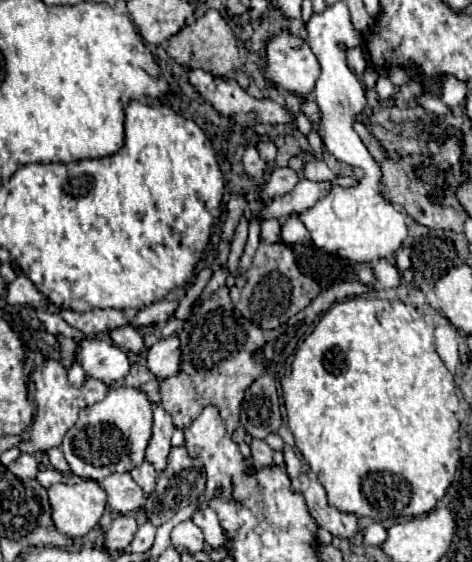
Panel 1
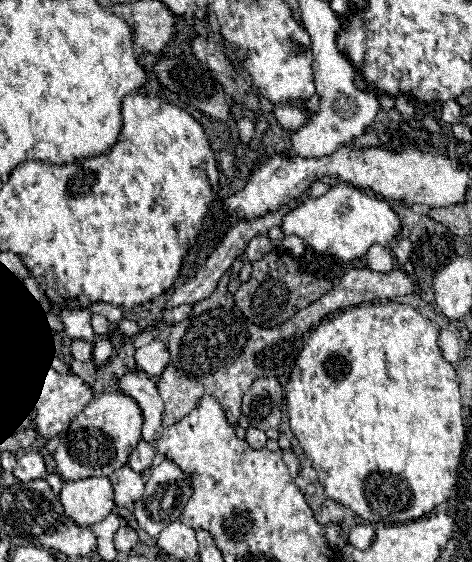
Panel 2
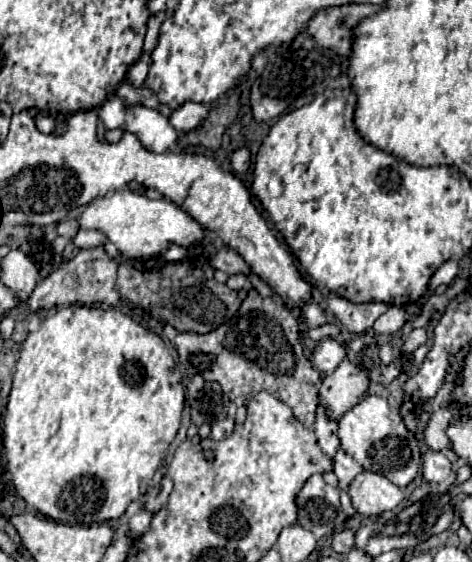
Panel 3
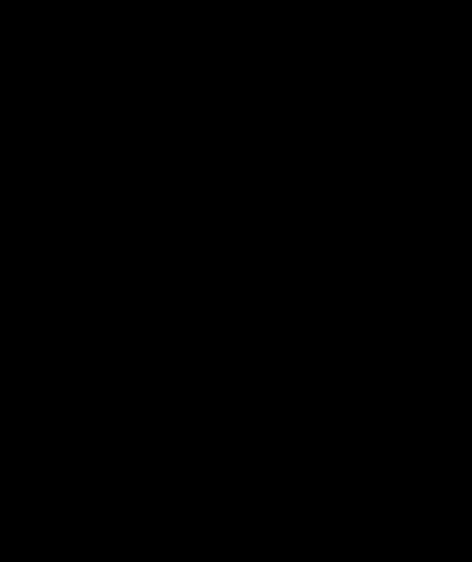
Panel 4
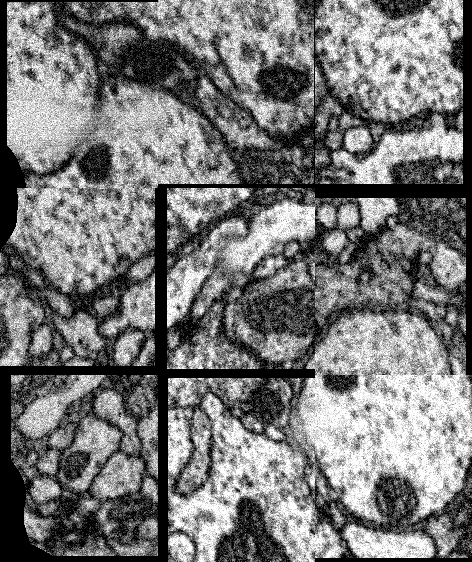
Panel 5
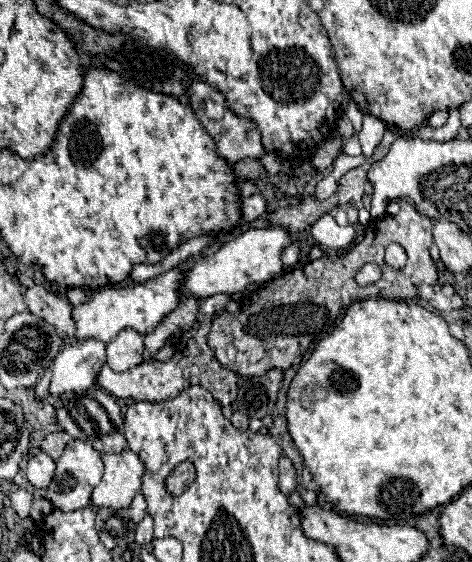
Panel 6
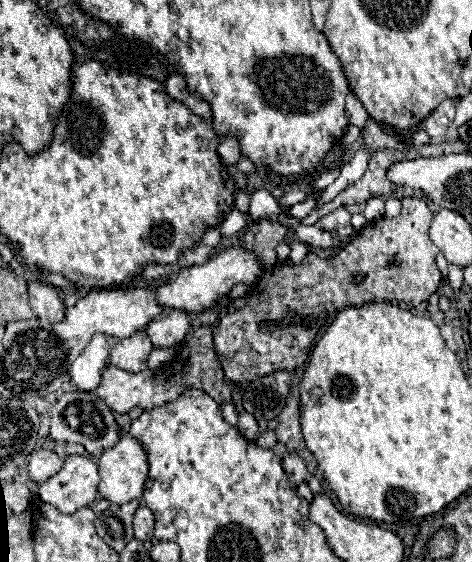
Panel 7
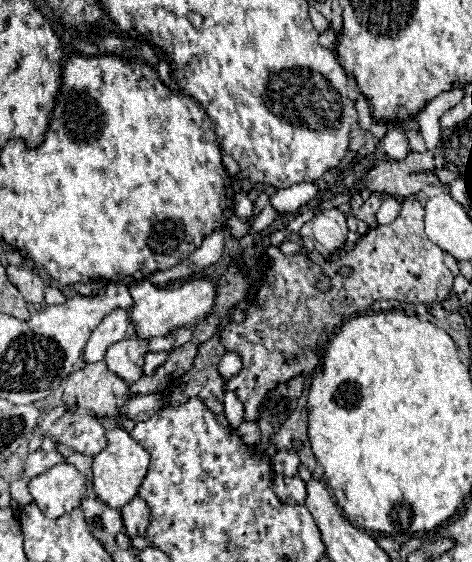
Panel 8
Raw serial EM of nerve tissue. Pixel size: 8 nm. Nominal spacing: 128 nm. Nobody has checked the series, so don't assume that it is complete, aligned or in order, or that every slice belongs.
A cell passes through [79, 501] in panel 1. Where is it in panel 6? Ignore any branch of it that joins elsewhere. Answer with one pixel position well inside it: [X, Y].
[124, 474]

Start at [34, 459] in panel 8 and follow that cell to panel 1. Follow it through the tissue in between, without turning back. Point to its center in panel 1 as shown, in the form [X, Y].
[26, 467]

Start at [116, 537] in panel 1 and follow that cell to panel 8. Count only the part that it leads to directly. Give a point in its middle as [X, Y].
[136, 516]

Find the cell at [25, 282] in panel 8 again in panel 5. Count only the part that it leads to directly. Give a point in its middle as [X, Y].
[81, 332]

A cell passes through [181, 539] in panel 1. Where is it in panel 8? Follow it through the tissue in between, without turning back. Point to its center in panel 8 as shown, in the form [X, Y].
[154, 561]

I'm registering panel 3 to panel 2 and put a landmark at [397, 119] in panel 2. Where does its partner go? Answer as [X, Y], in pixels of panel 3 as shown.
[74, 119]

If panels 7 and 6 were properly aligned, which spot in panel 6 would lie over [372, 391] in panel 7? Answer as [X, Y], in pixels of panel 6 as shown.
[378, 388]

